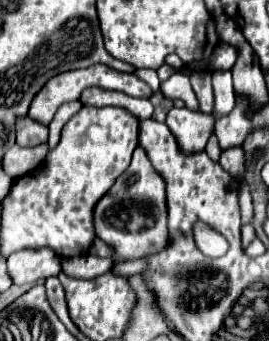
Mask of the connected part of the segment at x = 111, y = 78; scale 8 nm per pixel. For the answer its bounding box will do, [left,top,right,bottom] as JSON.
[29,65,151,123]

